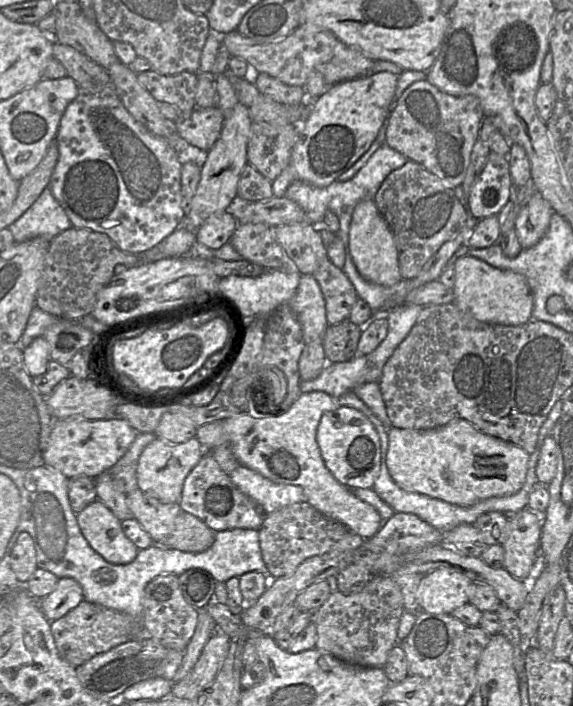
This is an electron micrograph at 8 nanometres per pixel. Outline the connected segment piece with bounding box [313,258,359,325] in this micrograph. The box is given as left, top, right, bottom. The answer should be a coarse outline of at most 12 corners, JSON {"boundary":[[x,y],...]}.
{"boundary":[[327,258],[313,273],[328,324],[347,319],[359,297]]}

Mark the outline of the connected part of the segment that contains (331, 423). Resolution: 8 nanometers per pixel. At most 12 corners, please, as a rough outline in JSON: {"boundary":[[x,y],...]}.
{"boundary":[[348,406],[324,413],[316,440],[350,489],[374,486],[380,439]]}

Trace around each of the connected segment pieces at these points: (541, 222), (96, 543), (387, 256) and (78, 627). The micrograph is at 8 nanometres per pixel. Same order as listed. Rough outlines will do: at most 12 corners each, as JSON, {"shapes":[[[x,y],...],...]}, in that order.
{"shapes":[[[536,190],[515,220],[522,249],[545,235],[554,210]],[[96,499],[76,514],[91,548],[116,565],[139,549]],[[374,199],[353,211],[349,251],[367,281],[402,279],[394,235]],[[83,600],[50,629],[78,667],[134,639],[139,619]]]}

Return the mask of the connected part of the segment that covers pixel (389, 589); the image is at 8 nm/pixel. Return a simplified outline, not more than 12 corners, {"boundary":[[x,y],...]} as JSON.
{"boundary":[[374,575],[314,611],[315,648],[383,668],[403,596]]}

